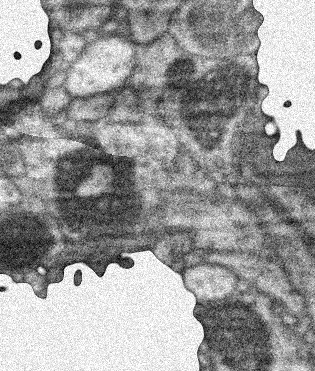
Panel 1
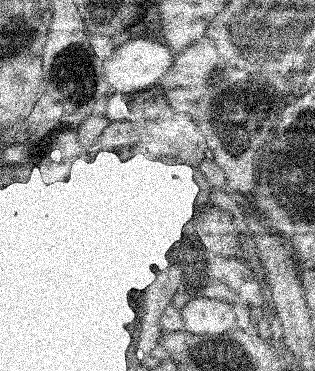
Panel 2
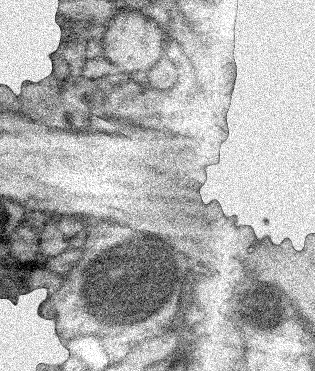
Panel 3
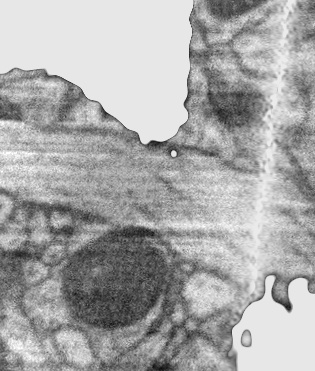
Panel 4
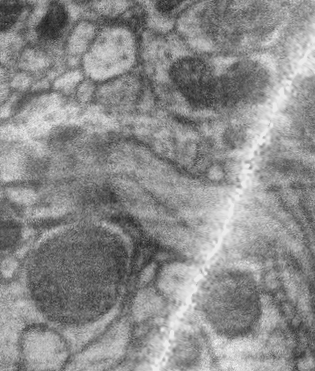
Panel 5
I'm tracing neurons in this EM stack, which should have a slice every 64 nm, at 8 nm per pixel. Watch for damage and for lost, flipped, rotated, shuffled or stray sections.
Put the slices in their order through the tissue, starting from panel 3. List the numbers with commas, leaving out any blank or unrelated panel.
3, 4, 5, 1, 2

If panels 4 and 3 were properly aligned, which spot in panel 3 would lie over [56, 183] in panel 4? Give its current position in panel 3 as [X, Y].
[71, 188]

